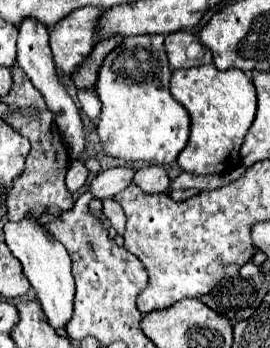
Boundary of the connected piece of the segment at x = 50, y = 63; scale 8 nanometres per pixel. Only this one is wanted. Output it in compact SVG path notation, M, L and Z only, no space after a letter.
M26 18L26 20L20 22L18 64L24 68L24 72L32 80L32 84L42 92L48 108L56 114L60 136L66 142L70 156L72 158L80 158L80 154L84 152L84 126L82 126L82 120L80 120L80 112L76 108L76 104L72 102L72 98L68 96L64 84L58 80L56 66L54 66L54 60L52 60L52 52L50 52L50 46L48 46L48 28L44 24L40 24L38 20Z

